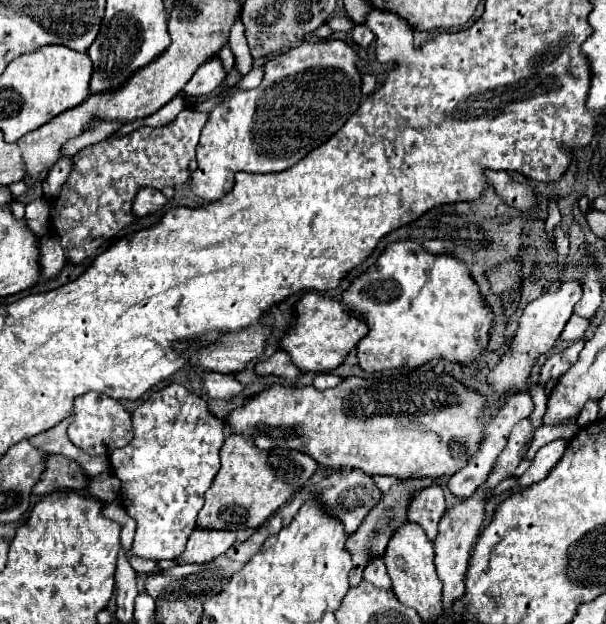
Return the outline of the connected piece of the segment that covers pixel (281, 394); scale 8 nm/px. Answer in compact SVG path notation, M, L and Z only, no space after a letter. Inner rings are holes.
M415 368L409 372L391 372L373 378L349 376L337 388L317 390L313 386L271 386L253 396L245 406L229 414L229 428L235 434L251 438L259 448L289 448L313 456L319 464L339 468L359 468L365 474L385 474L395 478L441 478L449 480L479 450L483 430L477 420L483 418L485 398L467 390L463 384L433 370Z

